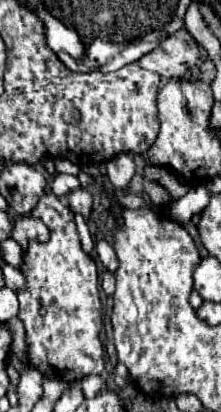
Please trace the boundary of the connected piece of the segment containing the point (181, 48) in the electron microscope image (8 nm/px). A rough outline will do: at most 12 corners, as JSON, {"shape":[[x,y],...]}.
{"shape":[[182,28],[138,64],[164,78],[180,78],[200,60]]}

